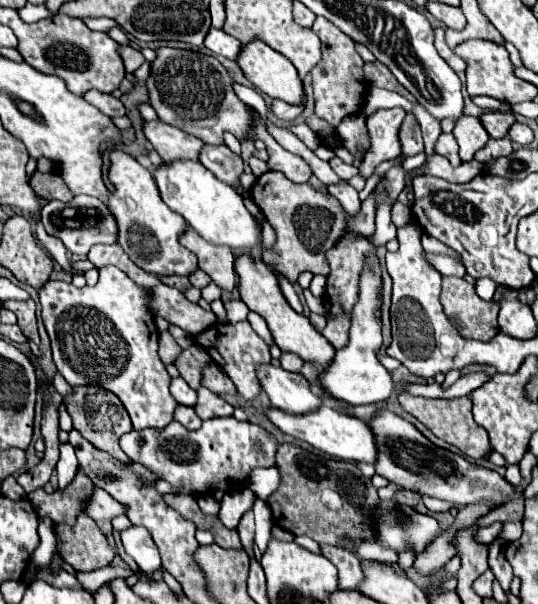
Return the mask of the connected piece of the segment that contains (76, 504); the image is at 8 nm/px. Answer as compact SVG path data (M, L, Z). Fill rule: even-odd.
M78 469L74 481L66 489L54 491L52 495L36 495L34 491L28 495L28 499L34 503L40 517L48 517L56 525L74 525L76 517L84 513L84 507L90 501L94 489L96 485L92 483L92 479L82 469Z

